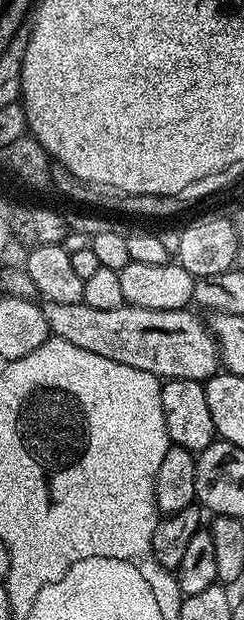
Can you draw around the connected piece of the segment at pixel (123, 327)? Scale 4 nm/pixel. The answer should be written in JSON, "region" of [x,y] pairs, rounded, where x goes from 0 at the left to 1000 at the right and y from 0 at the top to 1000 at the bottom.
{"region":[[[336,487],[307,492],[184,489],[180,497],[205,542],[291,550],[291,556],[357,563],[357,569],[406,569],[406,576],[439,576],[439,582],[488,582],[488,589],[537,589],[537,595],[586,595],[664,615],[680,611],[836,615],[893,603],[906,592],[889,545],[857,532],[844,516],[787,508],[787,500],[570,498],[525,492],[488,498],[373,498],[373,492]]]}

